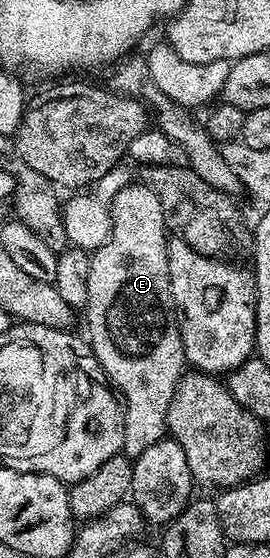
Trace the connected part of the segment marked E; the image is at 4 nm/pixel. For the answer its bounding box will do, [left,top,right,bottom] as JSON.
[84,181,188,453]

